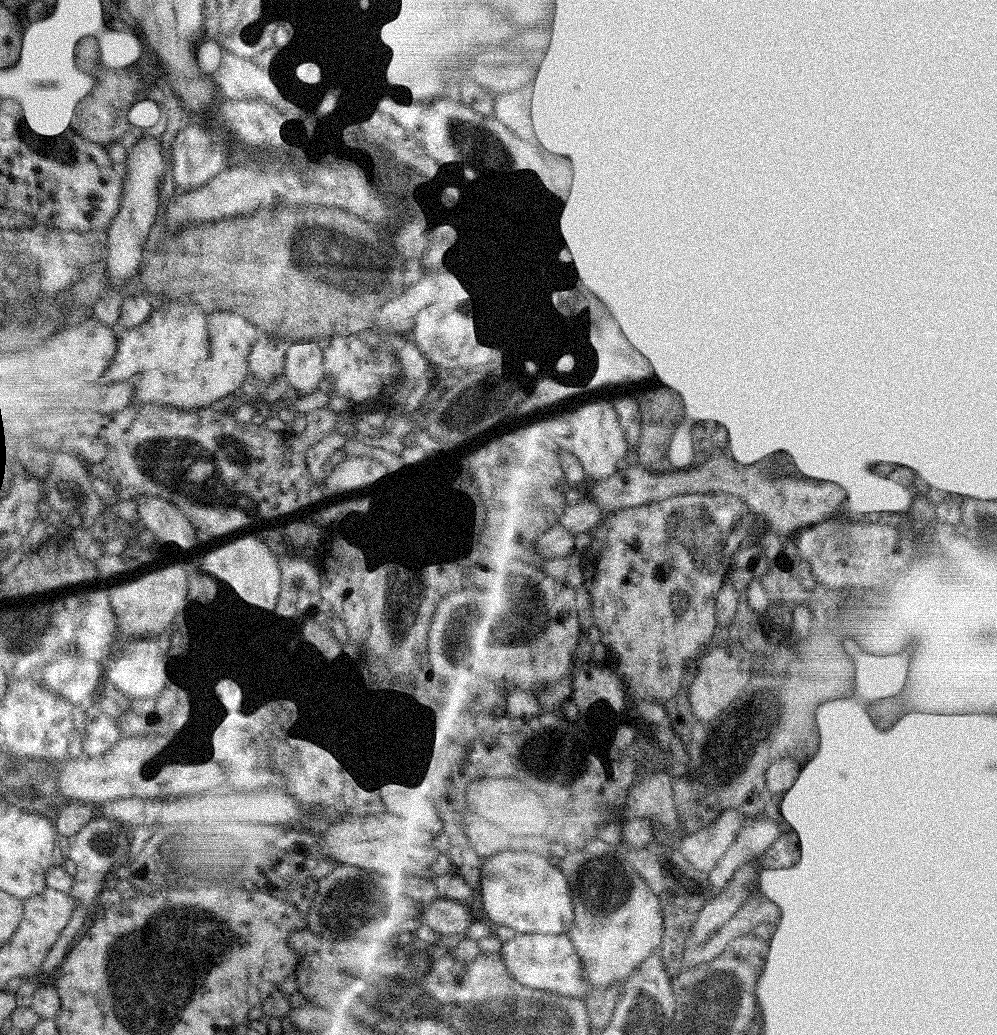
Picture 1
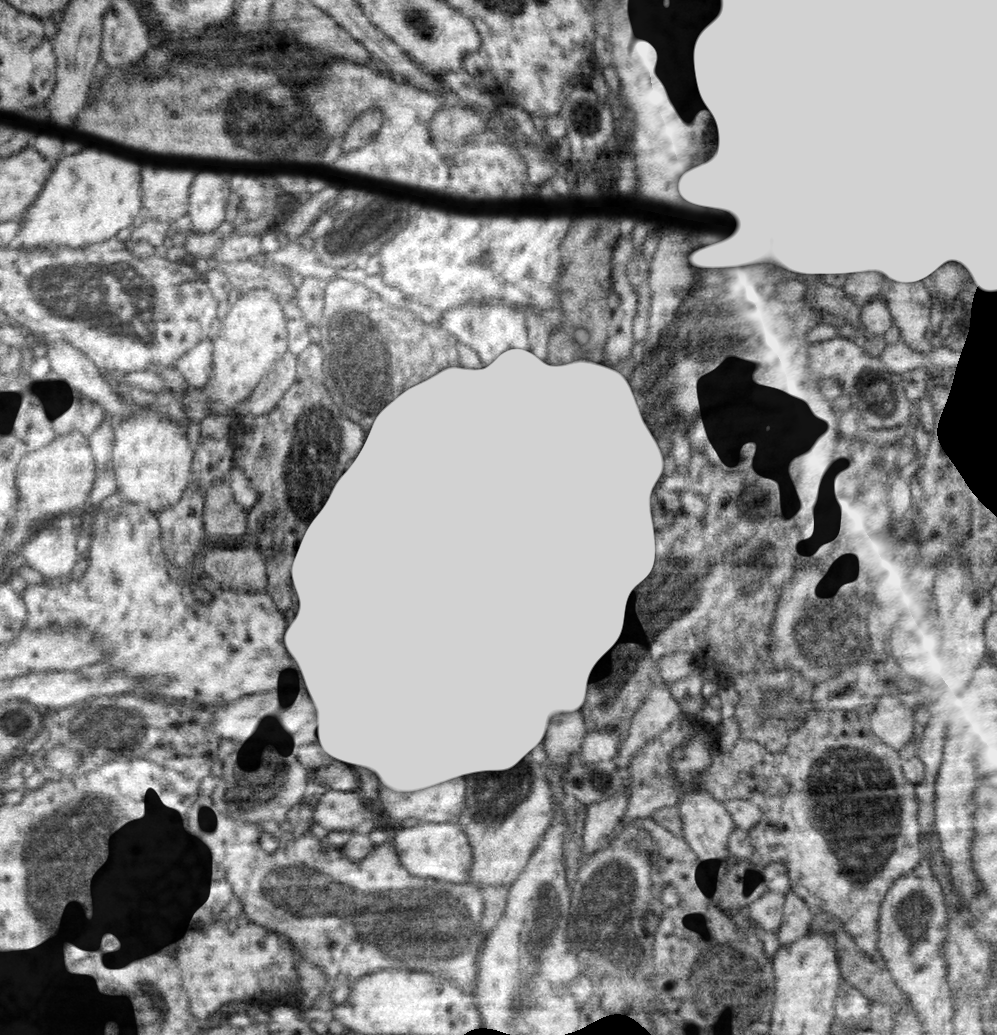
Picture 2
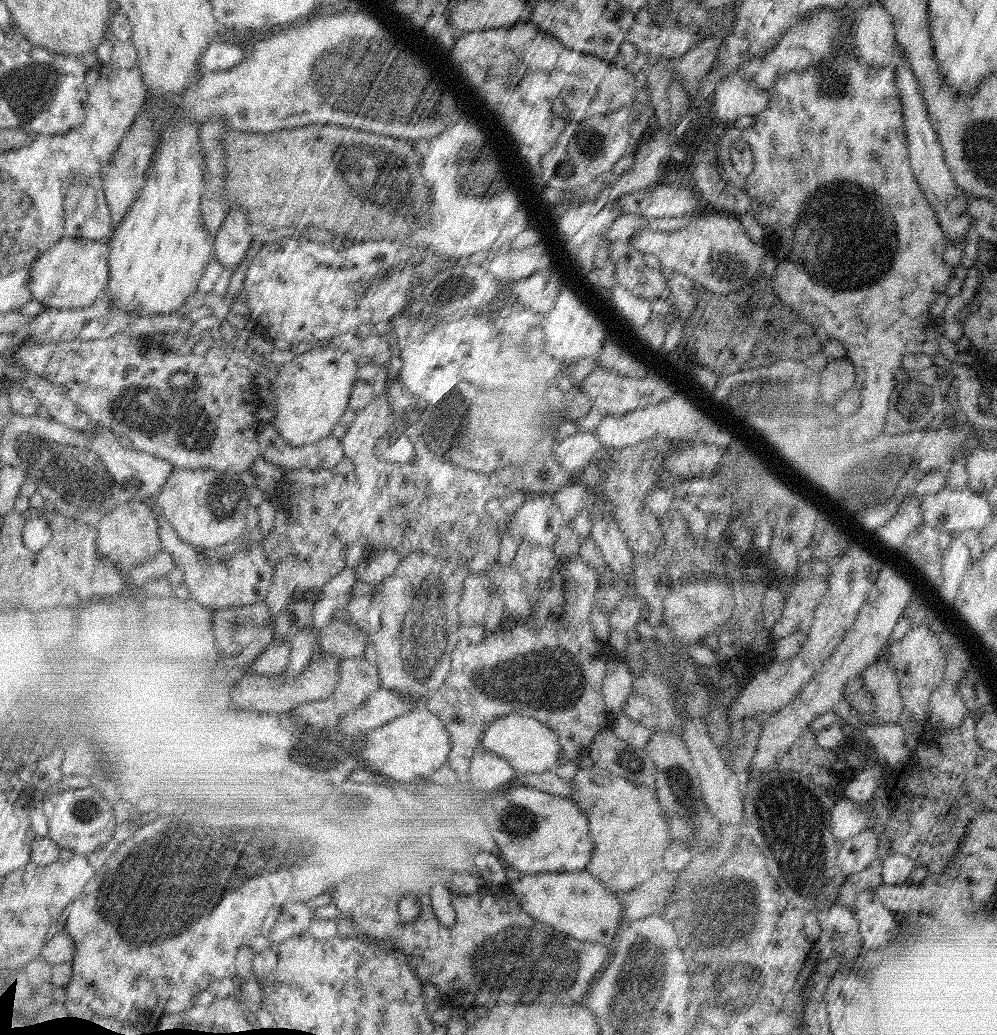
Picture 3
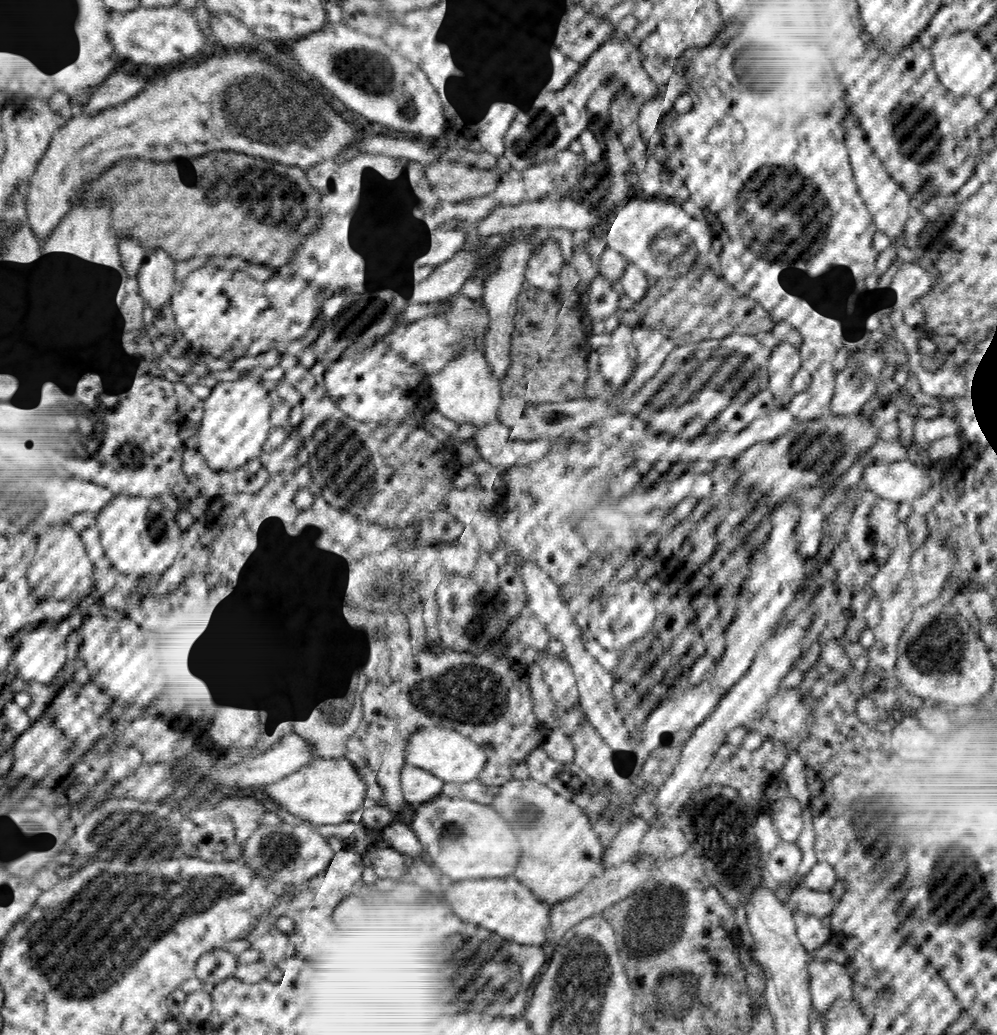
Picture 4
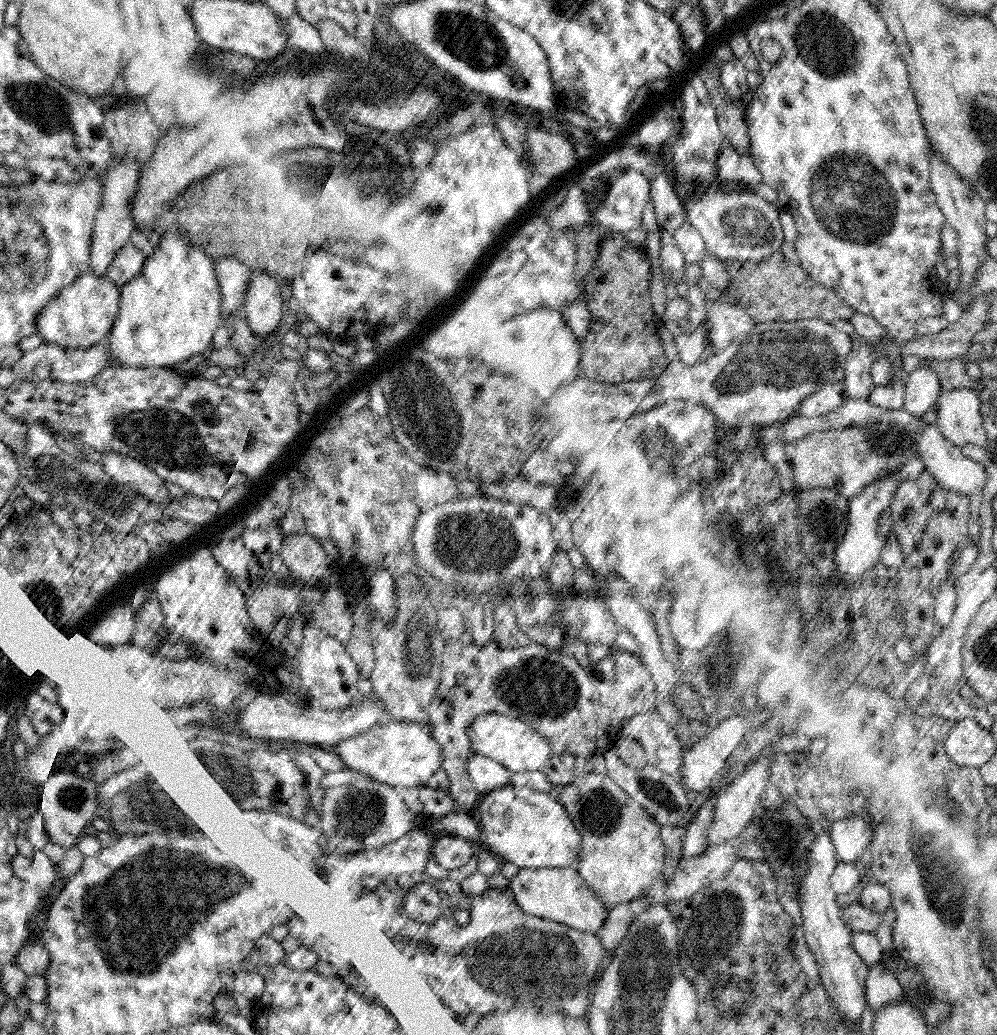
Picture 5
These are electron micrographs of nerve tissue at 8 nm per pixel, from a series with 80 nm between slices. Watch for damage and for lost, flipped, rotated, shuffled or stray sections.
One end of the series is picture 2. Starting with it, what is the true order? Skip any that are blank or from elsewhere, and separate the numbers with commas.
2, 1, 5, 4, 3

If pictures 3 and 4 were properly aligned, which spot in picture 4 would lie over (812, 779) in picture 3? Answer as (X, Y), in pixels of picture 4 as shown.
(738, 781)

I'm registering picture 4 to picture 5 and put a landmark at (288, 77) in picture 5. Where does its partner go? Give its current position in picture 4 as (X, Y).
(196, 86)

